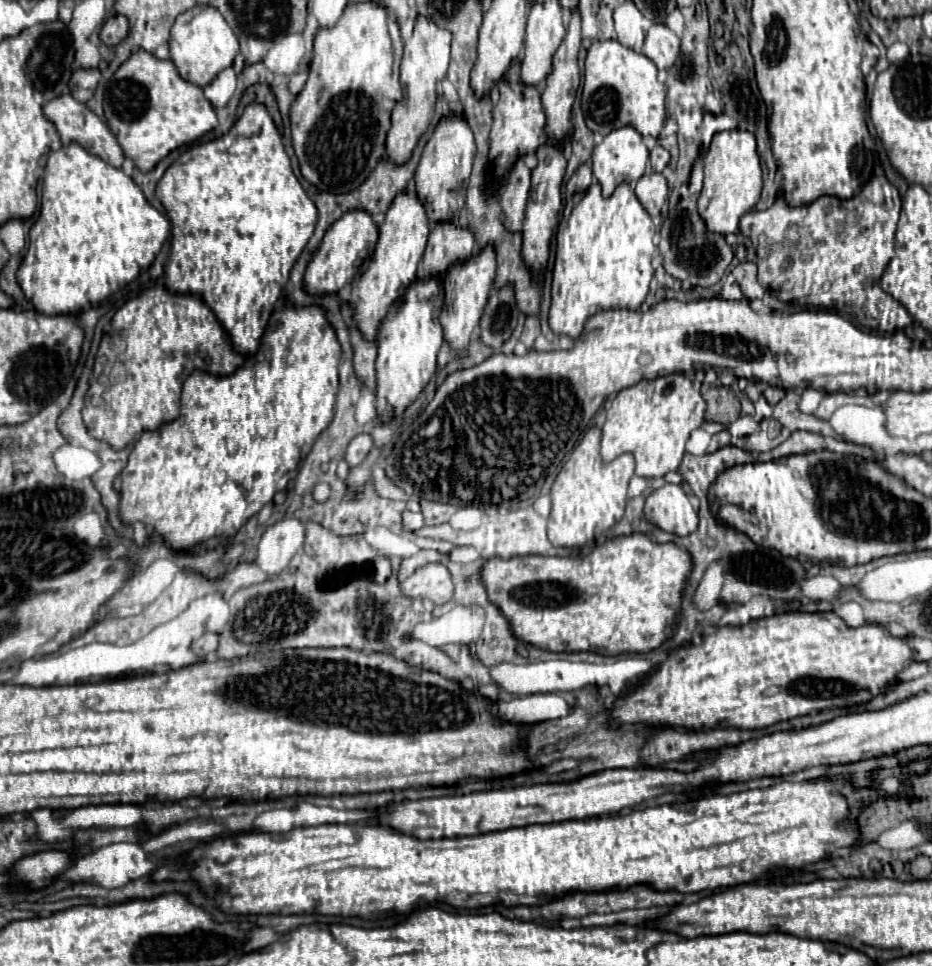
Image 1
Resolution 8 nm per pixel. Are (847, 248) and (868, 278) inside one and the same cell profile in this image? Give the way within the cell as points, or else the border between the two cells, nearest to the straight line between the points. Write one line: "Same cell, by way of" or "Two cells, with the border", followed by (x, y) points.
Same cell, by way of (861, 257), (865, 260)

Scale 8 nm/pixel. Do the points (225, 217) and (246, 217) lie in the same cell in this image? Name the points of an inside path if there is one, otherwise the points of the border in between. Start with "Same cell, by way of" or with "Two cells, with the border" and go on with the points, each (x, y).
Same cell, by way of (241, 207)

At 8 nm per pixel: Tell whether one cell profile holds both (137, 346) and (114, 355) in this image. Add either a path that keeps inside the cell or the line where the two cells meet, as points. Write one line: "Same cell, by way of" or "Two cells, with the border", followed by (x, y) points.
Same cell, by way of (130, 352)

